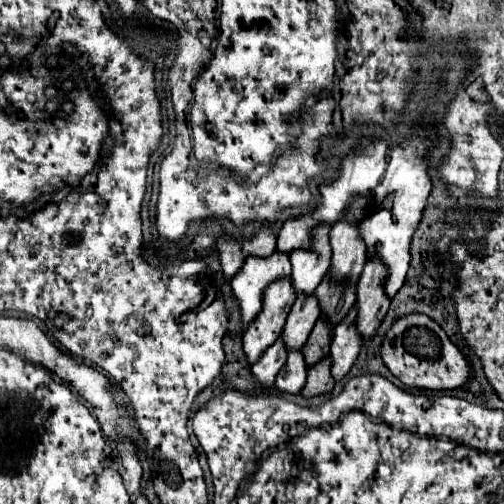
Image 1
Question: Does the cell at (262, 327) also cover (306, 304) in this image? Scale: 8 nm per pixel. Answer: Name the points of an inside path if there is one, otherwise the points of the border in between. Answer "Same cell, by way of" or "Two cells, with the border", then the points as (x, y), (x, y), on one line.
Two cells, with the border (281, 336), (284, 325), (286, 324), (287, 316), (291, 311), (292, 305), (294, 305), (295, 303), (297, 292)

